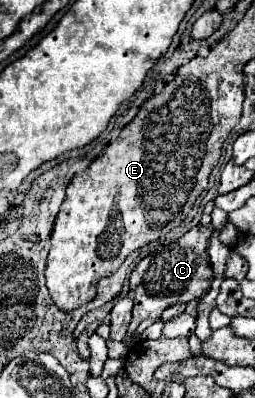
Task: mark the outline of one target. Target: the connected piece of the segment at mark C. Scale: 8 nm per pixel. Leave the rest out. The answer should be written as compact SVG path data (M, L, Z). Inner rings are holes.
M196 226L188 230L184 236L180 236L178 240L174 240L172 244L162 246L160 250L148 254L134 266L130 274L130 290L134 296L134 312L132 312L134 316L132 316L132 322L128 326L128 334L124 340L128 348L130 348L130 336L136 332L142 320L146 318L160 320L160 314L164 308L178 302L190 302L206 294L214 278L210 260L206 254L206 238L210 238L212 230L214 230L212 226Z

